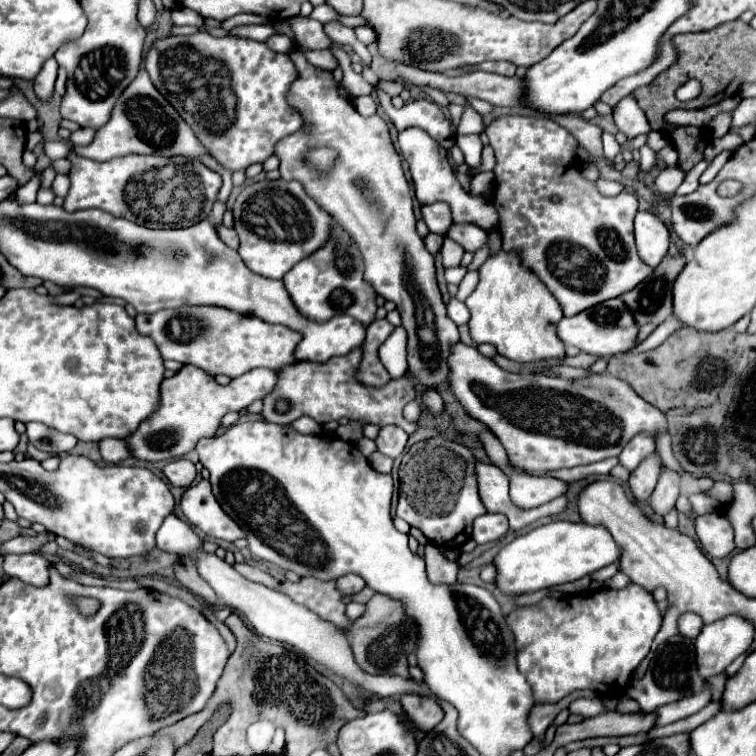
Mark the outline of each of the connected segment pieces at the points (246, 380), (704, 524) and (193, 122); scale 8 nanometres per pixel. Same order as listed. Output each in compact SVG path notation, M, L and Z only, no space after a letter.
M182 366L182 370L172 376L172 378L164 378L162 384L160 384L160 404L158 408L154 410L152 418L146 418L138 430L134 434L130 434L126 438L126 444L128 444L128 450L134 458L138 460L144 460L144 462L160 462L160 460L176 460L184 454L188 454L190 450L194 450L196 442L200 438L210 438L216 434L218 426L220 426L220 420L226 412L240 412L244 410L246 406L250 406L254 400L260 400L264 398L266 394L270 394L274 390L278 382L278 374L272 372L272 370L264 370L264 368L258 368L258 370L250 370L248 374L242 374L240 378L234 378L228 386L220 386L214 378L208 378L208 374L204 374L204 370L196 368L196 366Z
M720 512L696 518L696 532L708 556L726 558L734 552L734 530Z
M196 32L192 36L166 36L156 42L144 60L156 90L176 108L176 112L196 130L196 136L208 146L214 156L228 170L244 170L254 162L264 162L274 154L278 140L300 130L302 116L294 110L286 96L292 82L298 78L298 70L288 54L272 52L266 44L246 38L216 38L208 32Z

